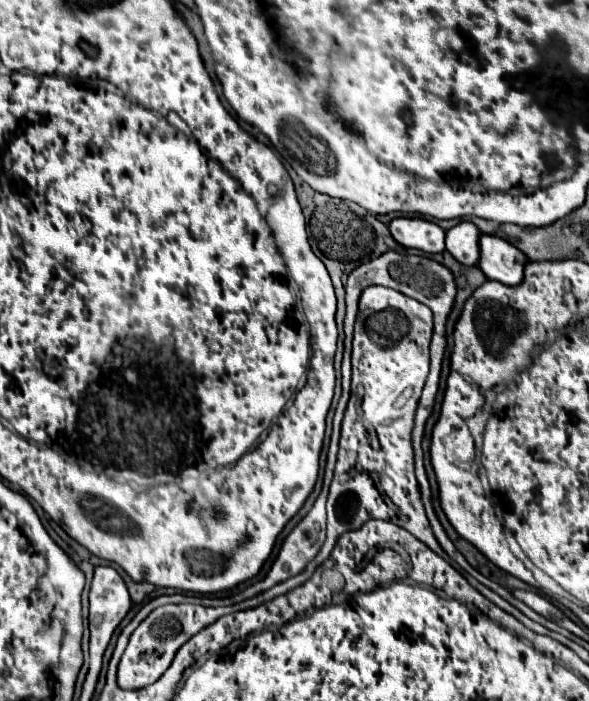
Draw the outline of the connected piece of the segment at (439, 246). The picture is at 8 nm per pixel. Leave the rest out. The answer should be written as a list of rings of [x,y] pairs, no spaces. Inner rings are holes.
[[[395,218],[389,224],[391,236],[405,248],[417,248],[427,254],[445,250],[445,232],[427,220],[419,218]]]

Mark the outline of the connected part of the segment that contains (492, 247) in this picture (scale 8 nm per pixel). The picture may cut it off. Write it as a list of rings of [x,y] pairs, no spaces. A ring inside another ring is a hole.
[[[479,236],[479,262],[477,266],[489,280],[497,280],[505,286],[515,286],[523,280],[525,254],[507,240],[497,236]]]

